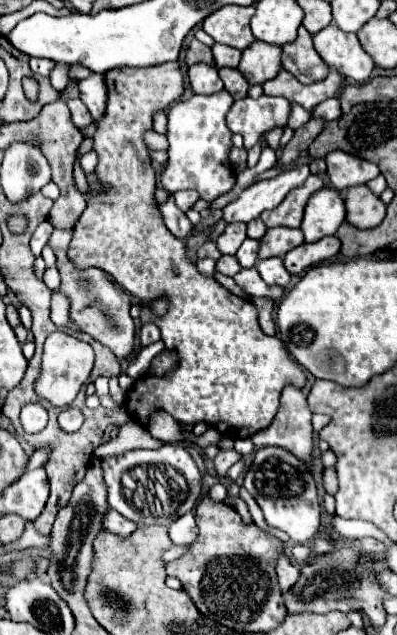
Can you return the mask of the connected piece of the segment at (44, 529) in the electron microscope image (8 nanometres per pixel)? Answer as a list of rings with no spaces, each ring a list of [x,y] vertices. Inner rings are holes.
[[[87,385],[82,386],[79,393],[80,397],[74,401],[74,407],[80,407],[82,413],[84,413],[84,425],[80,427],[80,431],[76,431],[76,433],[64,433],[64,431],[58,427],[57,420],[63,408],[54,407],[47,401],[42,400],[42,404],[48,408],[49,420],[46,429],[40,431],[40,433],[36,433],[36,435],[28,435],[28,433],[22,435],[34,449],[46,449],[46,447],[50,447],[50,457],[48,457],[48,461],[44,463],[44,469],[46,469],[48,479],[50,479],[50,497],[48,497],[48,503],[46,503],[44,511],[42,511],[42,515],[40,515],[36,521],[32,521],[32,523],[34,523],[34,529],[36,529],[40,535],[50,535],[52,523],[54,523],[54,517],[56,517],[58,509],[68,503],[74,485],[84,479],[84,473],[86,473],[86,469],[88,469],[88,463],[90,463],[90,459],[92,459],[92,455],[94,455],[94,449],[102,443],[102,435],[104,435],[106,427],[108,427],[108,425],[114,427],[116,423],[126,423],[126,421],[130,421],[130,415],[128,415],[128,411],[124,407],[115,410],[107,409],[102,406],[96,409],[84,407],[86,387]]]

